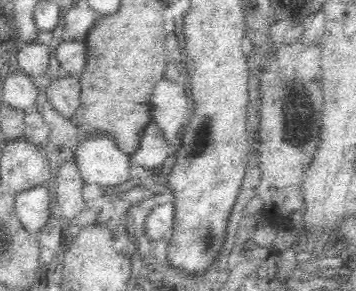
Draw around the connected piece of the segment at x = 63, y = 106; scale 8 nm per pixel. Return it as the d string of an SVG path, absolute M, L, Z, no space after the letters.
M61 74L58 79L51 80L46 87L46 97L57 113L67 119L73 115L80 106L82 87L79 75Z

